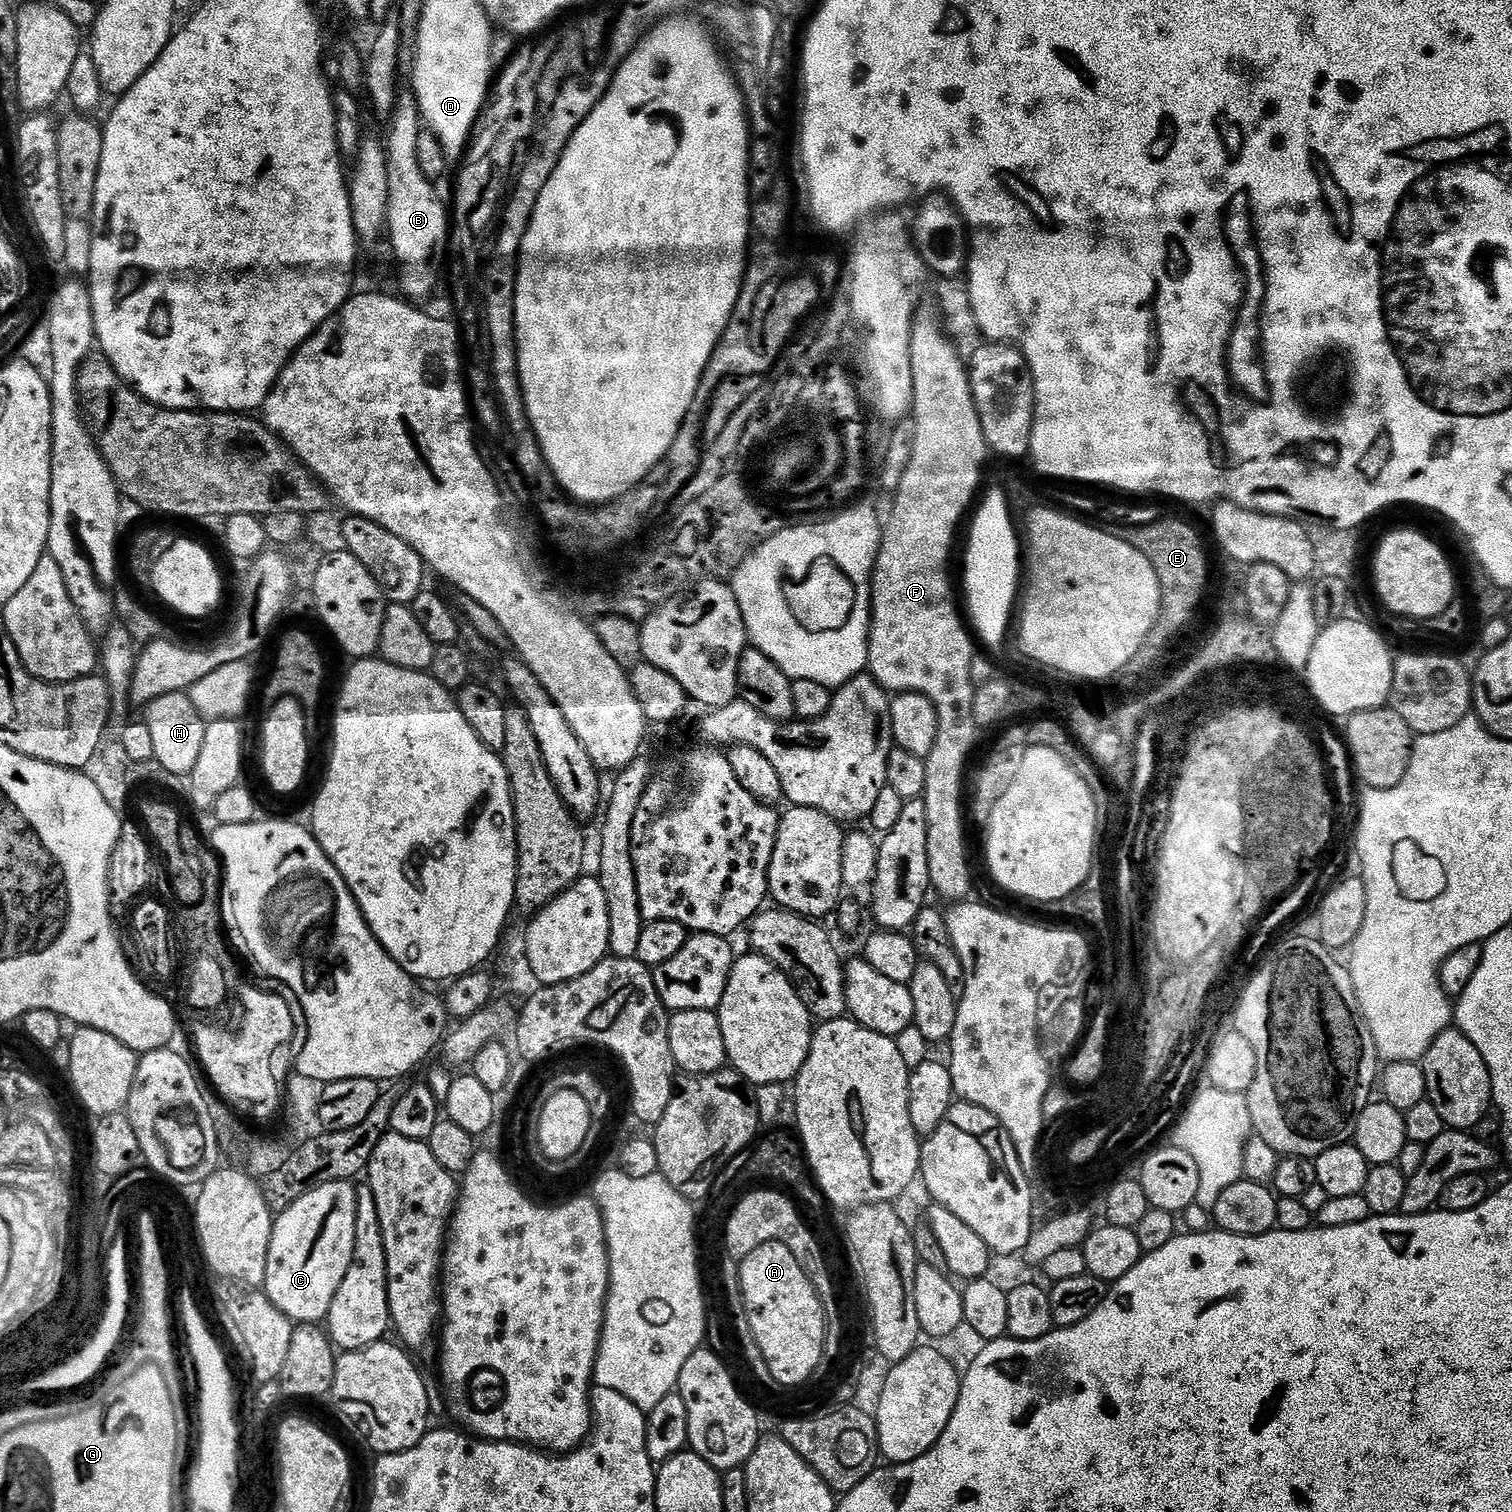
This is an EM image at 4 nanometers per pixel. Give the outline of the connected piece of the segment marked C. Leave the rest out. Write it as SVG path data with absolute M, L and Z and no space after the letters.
M350 1180L326 1182L298 1198L298 1202L272 1221L270 1254L266 1258L266 1278L262 1287L270 1302L274 1302L274 1306L296 1324L320 1324L327 1317L334 1294L338 1294L338 1286L342 1286L342 1278L346 1278L346 1270L350 1270L354 1258L356 1190L357 1185Z

